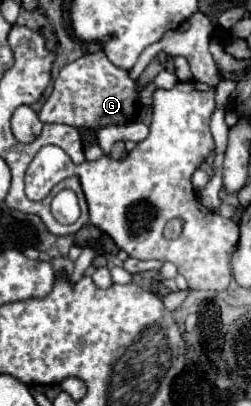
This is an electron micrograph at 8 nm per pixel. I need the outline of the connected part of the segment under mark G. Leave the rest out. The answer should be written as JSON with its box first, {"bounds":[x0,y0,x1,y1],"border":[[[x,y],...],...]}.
{"bounds":[38,50,140,130],"border":[[[100,50],[94,54],[84,54],[60,70],[54,80],[54,90],[38,116],[44,124],[58,122],[74,128],[98,130],[102,126],[124,126],[134,120],[138,102],[140,92],[136,88],[136,80],[130,78],[128,70],[114,66]]]}

